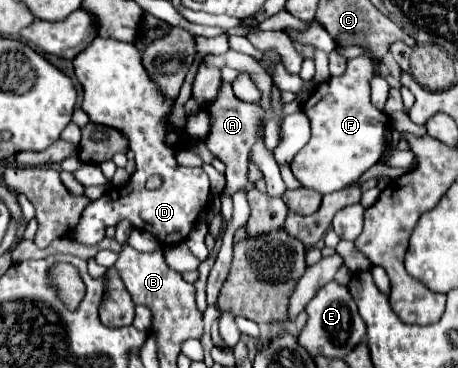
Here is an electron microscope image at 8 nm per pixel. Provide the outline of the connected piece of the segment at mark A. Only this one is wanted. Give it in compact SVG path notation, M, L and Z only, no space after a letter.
M222 82L218 98L208 110L212 112L212 130L204 142L208 144L210 152L226 164L226 194L234 196L240 190L250 192L256 186L248 180L248 154L254 142L258 140L258 126L266 120L264 110L260 108L260 104L238 100L228 82Z

